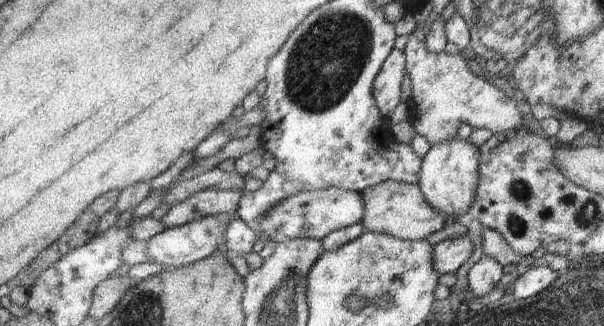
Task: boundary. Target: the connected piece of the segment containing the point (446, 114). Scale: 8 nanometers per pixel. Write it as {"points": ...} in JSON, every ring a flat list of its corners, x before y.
{"points":[[414,32,407,37,408,41,404,52,407,59,407,73,411,80,410,100,415,107,415,117,413,121,415,130,421,136,424,136,430,142,430,145,441,144,447,141,453,141,458,137,458,127,462,123,469,124,473,129,489,129,493,134,504,132,515,128,520,120,520,114,525,112,524,106,519,105,520,98,514,97,506,99,504,91,492,85,489,77,474,75,468,67,468,56,462,52,458,54,448,54,440,52,439,54,427,49,425,40,418,39]]}

